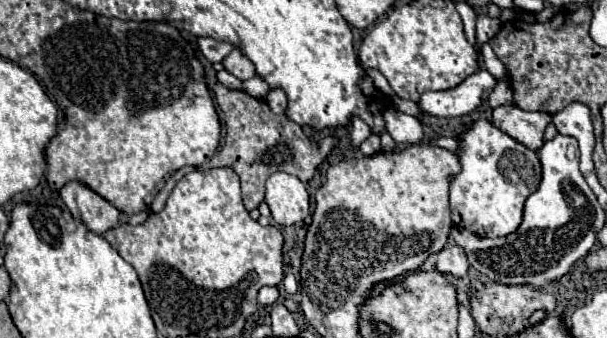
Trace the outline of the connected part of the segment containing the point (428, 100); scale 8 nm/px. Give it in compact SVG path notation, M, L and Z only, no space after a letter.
M481 68L479 72L465 78L459 86L449 90L425 90L425 94L419 96L417 104L421 112L437 118L451 118L451 116L463 116L475 110L483 100L489 98L493 92L497 80Z

